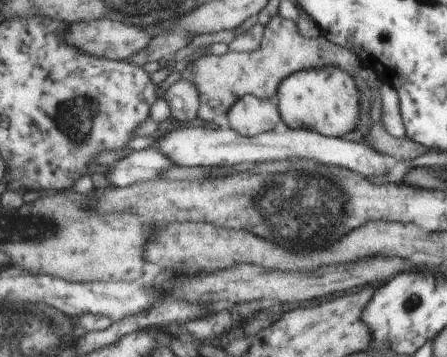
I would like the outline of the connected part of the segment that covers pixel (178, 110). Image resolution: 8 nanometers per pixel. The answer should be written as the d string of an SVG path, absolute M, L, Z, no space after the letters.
M185 76L165 93L172 116L180 121L198 119L201 110L201 93L191 77Z

